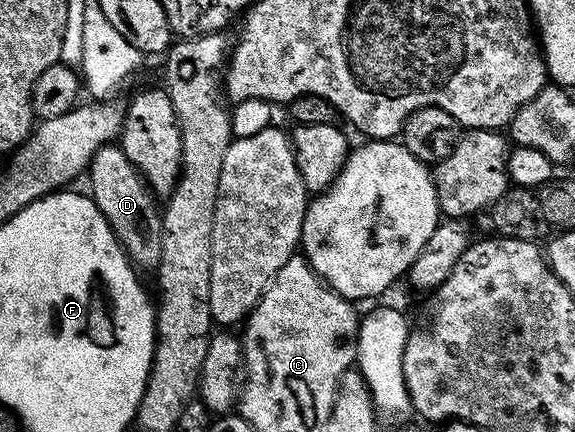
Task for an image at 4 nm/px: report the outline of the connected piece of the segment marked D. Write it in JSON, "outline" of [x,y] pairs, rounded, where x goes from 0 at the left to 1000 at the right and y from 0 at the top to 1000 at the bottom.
{"outline":[[[207,336],[183,338],[158,366],[157,405],[157,456],[197,530],[221,597],[243,630],[268,630],[280,604],[283,565],[283,493],[270,444],[256,431],[249,403],[235,389],[231,373],[224,373],[224,363],[217,363]]]}

